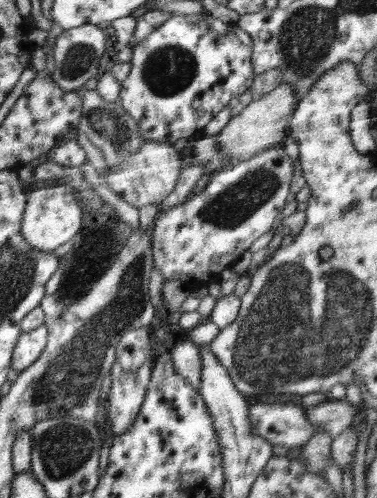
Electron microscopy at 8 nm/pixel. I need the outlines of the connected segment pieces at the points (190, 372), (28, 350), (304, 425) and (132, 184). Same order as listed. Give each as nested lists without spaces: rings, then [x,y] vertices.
[[[190,340],[179,341],[168,352],[173,359],[173,365],[176,367],[177,373],[199,390],[201,383],[201,356],[197,347]]]
[[[46,325],[39,326],[30,332],[22,333],[14,347],[13,367],[18,374],[28,369],[44,352],[46,346]]]
[[[254,402],[249,419],[254,435],[287,448],[302,448],[319,431],[307,418],[306,409],[295,403]]]
[[[146,141],[140,150],[123,160],[116,171],[107,166],[108,177],[103,180],[112,192],[116,192],[122,200],[126,200],[137,209],[149,204],[158,206],[175,189],[181,173],[181,158],[180,150],[176,149],[174,144]]]

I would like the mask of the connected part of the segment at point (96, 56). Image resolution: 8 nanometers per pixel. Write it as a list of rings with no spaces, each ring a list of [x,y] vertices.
[[[83,25],[78,29],[65,30],[56,38],[53,45],[55,58],[54,72],[51,76],[62,90],[71,92],[84,88],[90,78],[98,77],[99,60],[106,50],[106,36],[96,25]]]

